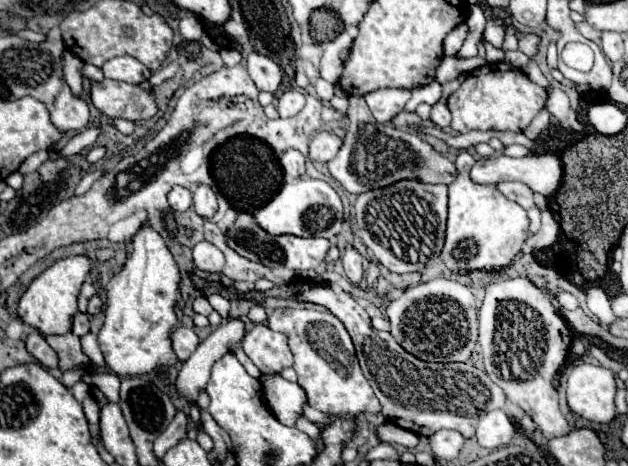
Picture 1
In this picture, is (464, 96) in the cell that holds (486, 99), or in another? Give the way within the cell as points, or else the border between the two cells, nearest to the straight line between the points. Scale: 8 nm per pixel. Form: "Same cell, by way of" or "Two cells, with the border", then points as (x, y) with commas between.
Same cell, by way of (477, 108)

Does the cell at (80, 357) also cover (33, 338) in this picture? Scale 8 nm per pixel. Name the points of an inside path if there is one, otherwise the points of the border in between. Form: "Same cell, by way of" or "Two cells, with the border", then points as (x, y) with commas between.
Two cells, with the border (46, 337), (46, 342), (48, 342), (48, 344), (57, 352), (57, 357), (59, 358), (59, 368)

